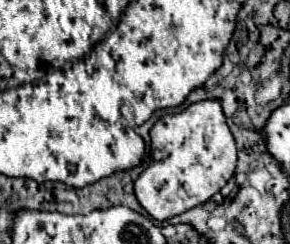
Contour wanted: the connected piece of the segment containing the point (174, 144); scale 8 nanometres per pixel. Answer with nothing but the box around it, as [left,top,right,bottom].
[135,100,237,222]

